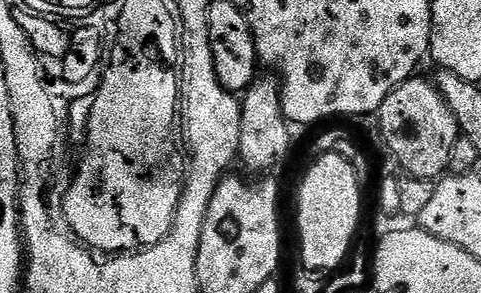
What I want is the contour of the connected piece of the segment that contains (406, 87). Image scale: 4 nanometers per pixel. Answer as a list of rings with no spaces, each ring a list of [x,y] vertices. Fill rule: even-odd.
[[[408,79],[392,90],[392,94],[384,98],[376,119],[391,154],[402,163],[403,173],[437,181],[448,169],[448,154],[452,154],[460,133],[448,102],[439,94],[437,87],[431,81],[429,84],[418,79]]]

